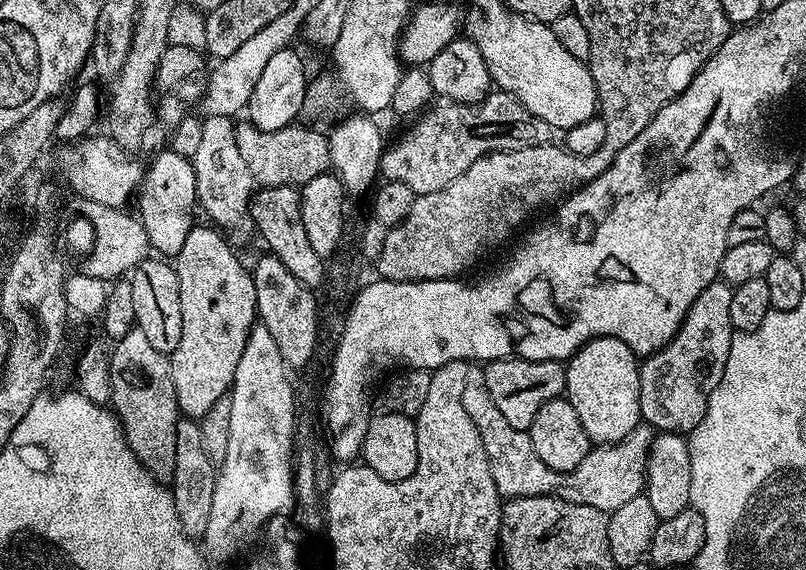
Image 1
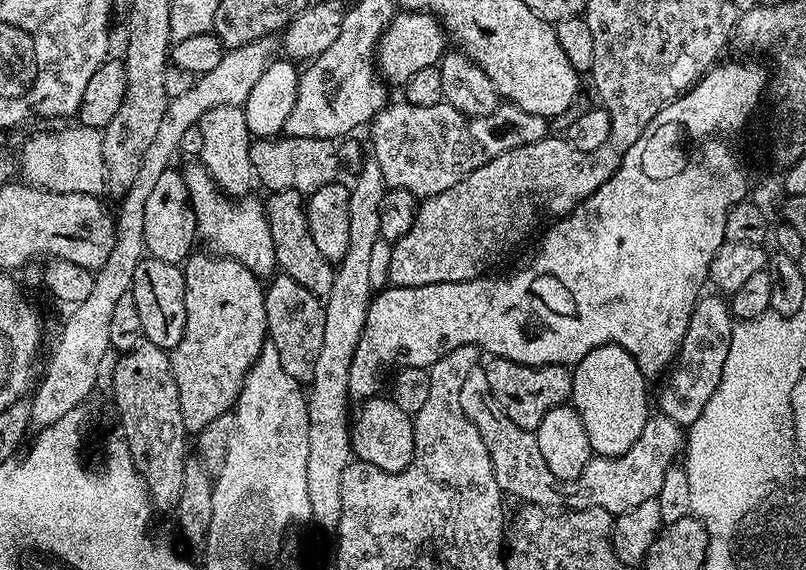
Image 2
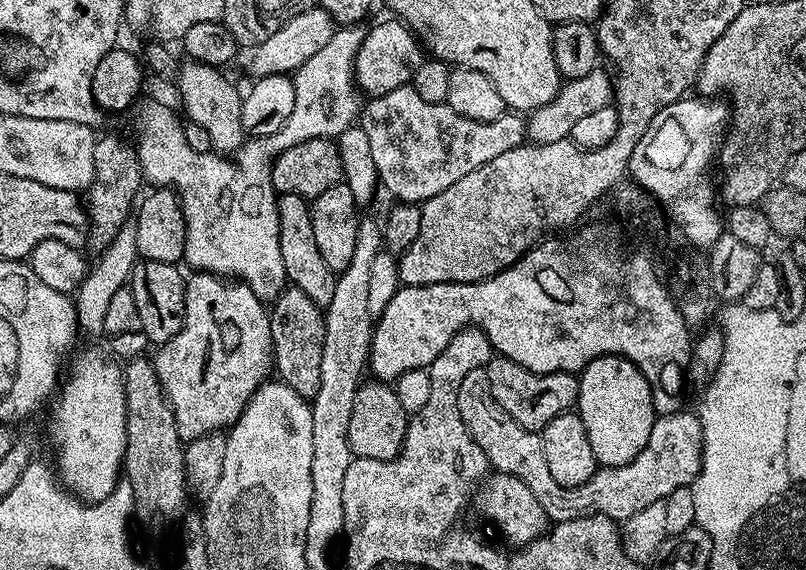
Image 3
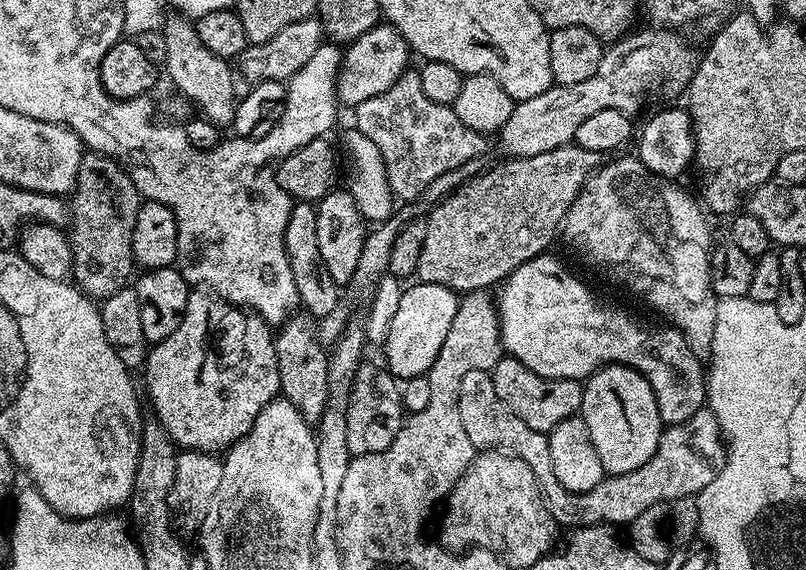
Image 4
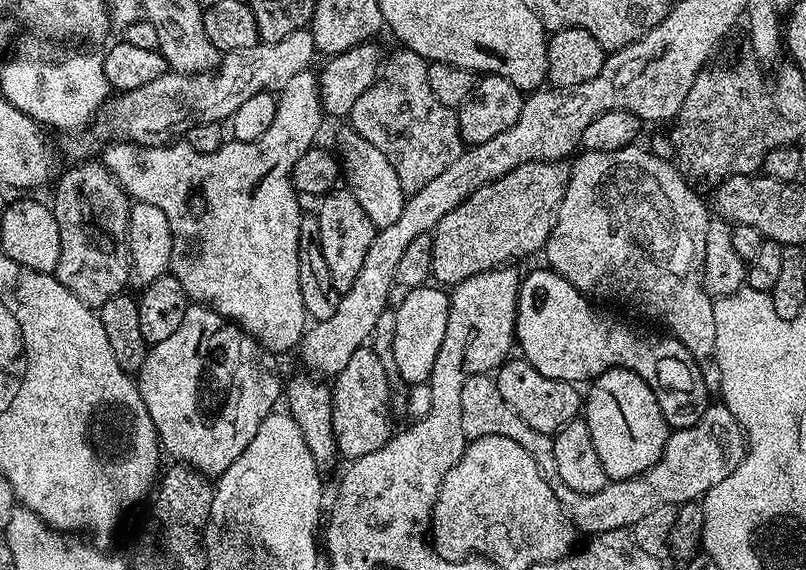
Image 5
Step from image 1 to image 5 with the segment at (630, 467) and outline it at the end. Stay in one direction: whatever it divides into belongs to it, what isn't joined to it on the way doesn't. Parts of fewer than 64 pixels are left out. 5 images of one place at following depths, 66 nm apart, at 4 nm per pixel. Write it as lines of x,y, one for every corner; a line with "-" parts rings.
488,374
466,378
466,386
462,386
462,430
469,441
480,436
501,435
520,443
533,456
542,478
557,496
564,515
581,533
584,531
587,534
631,526
657,506
679,506
699,501
710,489
718,486
722,478
738,470
746,451
744,430
734,414
730,414
723,402
712,402
694,426
677,428
669,435
662,458
658,458
654,466
637,476
613,480
593,496
578,494
570,490
570,486
566,486
562,478
558,478
558,470
554,466
552,436
526,426
526,422
522,422
522,418
518,418
518,414
514,414
514,410
506,406
502,394
498,394
495,379

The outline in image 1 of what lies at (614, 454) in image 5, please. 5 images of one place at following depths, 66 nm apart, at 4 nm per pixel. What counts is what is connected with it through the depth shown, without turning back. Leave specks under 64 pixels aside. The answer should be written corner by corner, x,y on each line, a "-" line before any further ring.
595,336
566,361
564,369
566,398
574,406
578,419
593,445
616,444
639,426
640,365
637,356
613,336

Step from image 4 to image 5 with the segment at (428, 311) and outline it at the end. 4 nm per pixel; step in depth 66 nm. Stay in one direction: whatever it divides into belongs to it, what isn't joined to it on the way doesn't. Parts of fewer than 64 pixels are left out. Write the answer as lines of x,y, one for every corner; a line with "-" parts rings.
425,286
407,289
403,295
404,301
395,309
394,357
401,381
411,386
425,383
432,373
438,346
442,346
442,338
446,334
449,293
440,286

